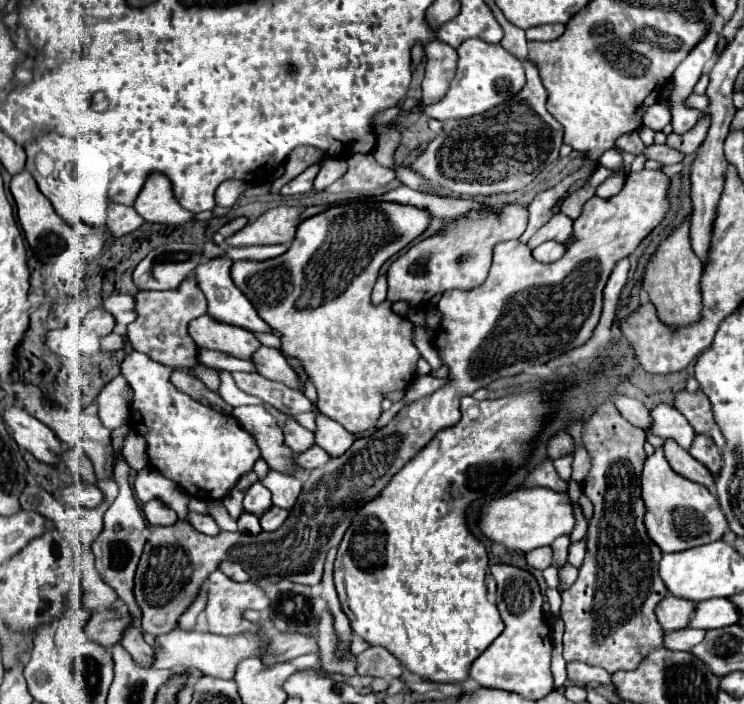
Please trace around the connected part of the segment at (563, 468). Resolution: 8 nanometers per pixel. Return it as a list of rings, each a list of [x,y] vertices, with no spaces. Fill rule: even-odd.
[[[566,455],[553,461],[559,476],[565,481],[571,480],[573,455]]]

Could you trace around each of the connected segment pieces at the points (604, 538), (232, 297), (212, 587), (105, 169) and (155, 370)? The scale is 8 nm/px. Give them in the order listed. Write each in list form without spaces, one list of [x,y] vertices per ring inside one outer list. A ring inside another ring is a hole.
[[[601,404],[585,420],[581,442],[591,456],[591,470],[583,482],[583,492],[595,506],[595,518],[589,524],[587,554],[583,566],[579,568],[579,576],[565,592],[561,592],[561,618],[565,622],[563,658],[579,660],[589,666],[601,666],[609,674],[615,674],[619,670],[635,670],[649,652],[663,646],[663,630],[657,624],[653,610],[667,590],[657,576],[657,560],[661,558],[661,550],[645,536],[645,504],[641,500],[639,486],[639,474],[645,462],[645,432],[629,424],[613,404]]]
[[[215,258],[215,260],[209,260],[205,264],[199,264],[195,274],[197,274],[197,282],[199,282],[199,288],[203,290],[203,294],[207,296],[207,302],[209,302],[209,316],[219,320],[219,322],[225,322],[225,324],[235,325],[241,328],[253,328],[253,332],[263,332],[263,334],[271,334],[273,328],[257,314],[257,310],[253,308],[253,304],[245,298],[245,294],[233,284],[231,276],[229,276],[229,268],[231,268],[231,260],[229,258]]]
[[[215,570],[205,582],[205,590],[207,590],[205,618],[209,622],[209,632],[237,634],[237,632],[251,632],[251,630],[259,628],[259,624],[253,624],[253,622],[247,622],[247,620],[241,618],[241,610],[245,610],[245,608],[259,610],[259,608],[269,606],[269,598],[267,598],[267,594],[263,592],[263,588],[257,582],[233,582],[223,572]]]
[[[45,134],[45,138],[35,140],[33,144],[25,146],[27,150],[27,170],[33,174],[33,178],[39,184],[39,190],[51,200],[55,212],[71,224],[71,212],[75,216],[89,224],[89,226],[105,226],[107,222],[107,204],[109,204],[109,184],[111,184],[111,166],[103,152],[99,152],[93,146],[83,146],[83,142],[59,136],[59,134]],[[43,152],[55,162],[55,170],[51,176],[43,178],[35,168],[35,156]]]
[[[131,352],[131,354],[133,356],[127,356],[121,364],[121,372],[127,378],[129,386],[133,388],[133,394],[135,394],[131,412],[129,412],[129,428],[145,438],[149,464],[155,466],[157,470],[161,470],[171,480],[177,480],[177,484],[181,484],[181,488],[185,488],[185,492],[191,494],[193,498],[205,498],[205,500],[223,498],[225,492],[229,492],[229,488],[233,488],[233,484],[237,484],[237,480],[243,474],[253,470],[255,460],[261,456],[253,436],[249,436],[231,414],[217,412],[217,410],[193,400],[191,396],[179,392],[171,384],[173,368],[169,368],[161,362],[153,362],[149,356],[145,356],[141,352]]]

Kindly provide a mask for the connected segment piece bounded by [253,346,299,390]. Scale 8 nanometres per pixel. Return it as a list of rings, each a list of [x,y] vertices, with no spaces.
[[[261,346],[255,356],[253,356],[253,362],[257,366],[257,372],[269,380],[275,380],[275,382],[283,382],[285,386],[293,388],[293,390],[299,390],[299,376],[297,372],[287,364],[287,360],[283,358],[283,354],[275,348],[269,348],[269,346]]]

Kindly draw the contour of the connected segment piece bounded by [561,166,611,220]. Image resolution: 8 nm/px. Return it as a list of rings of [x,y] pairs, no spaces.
[[[599,168],[591,178],[589,182],[585,182],[579,190],[575,190],[563,204],[561,204],[561,212],[567,214],[571,220],[575,220],[579,214],[581,214],[581,208],[583,204],[589,200],[589,196],[595,196],[595,188],[599,186],[599,182],[603,182],[611,172],[607,168]]]

